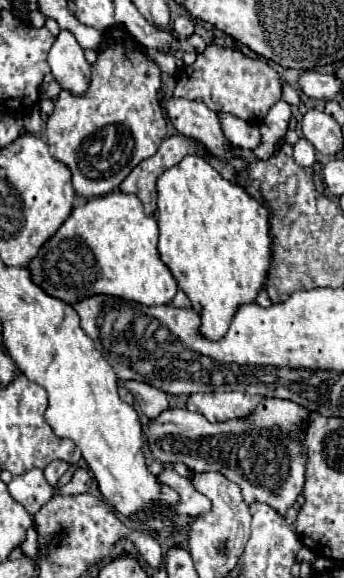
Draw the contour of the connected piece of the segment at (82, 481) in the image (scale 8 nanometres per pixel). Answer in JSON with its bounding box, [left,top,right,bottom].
[56,468,92,494]

